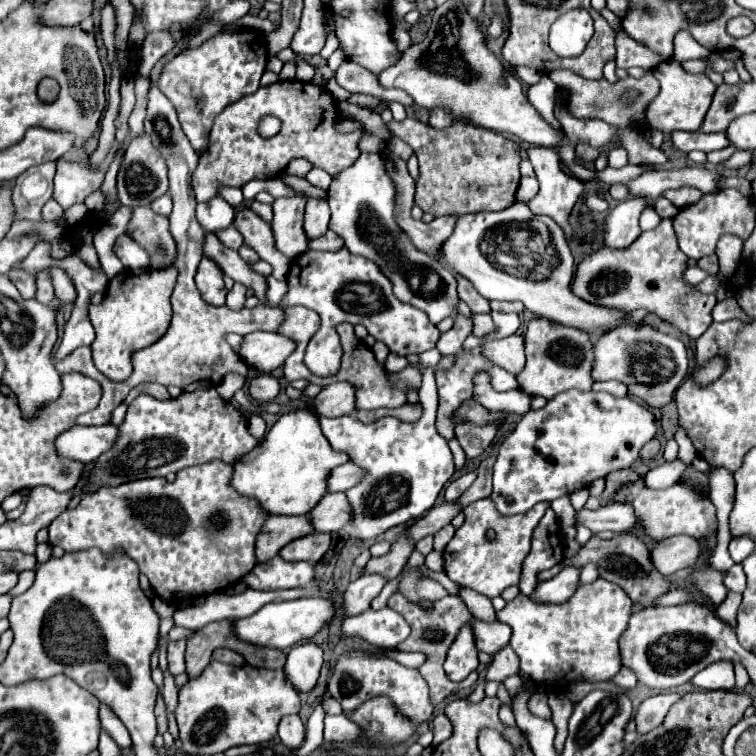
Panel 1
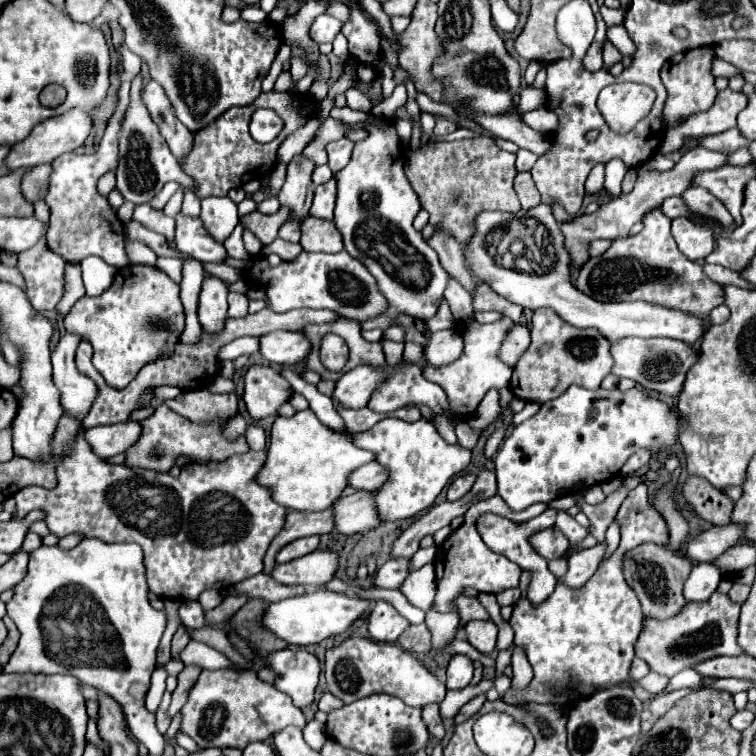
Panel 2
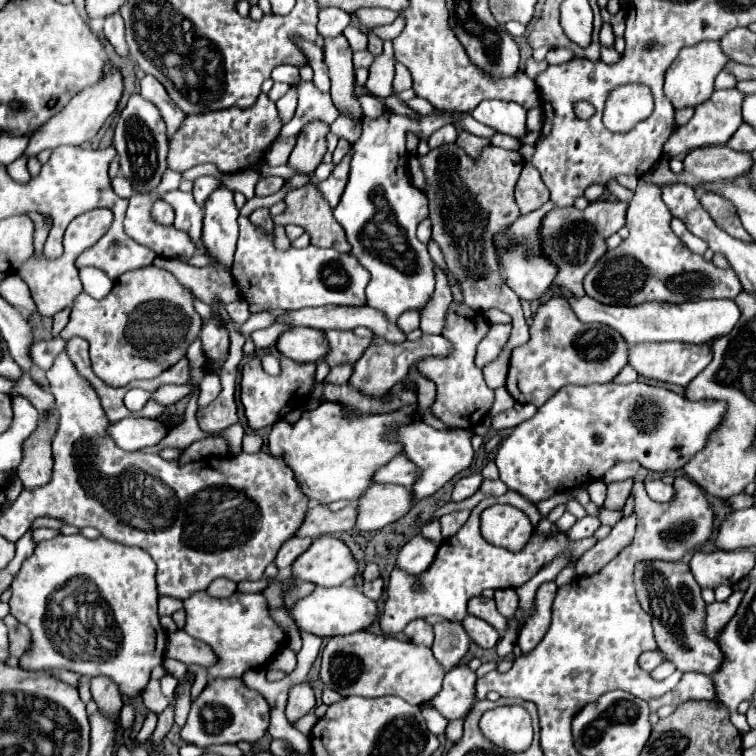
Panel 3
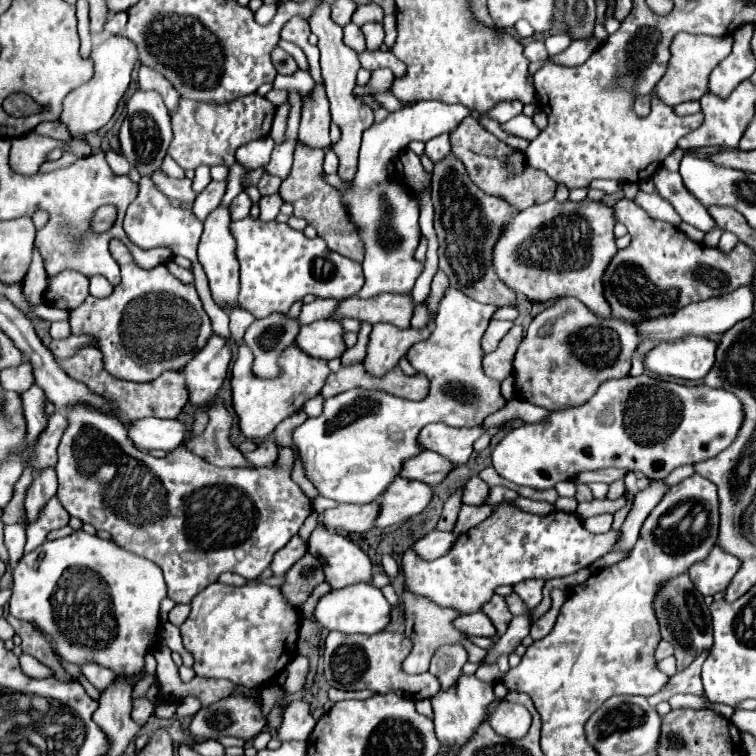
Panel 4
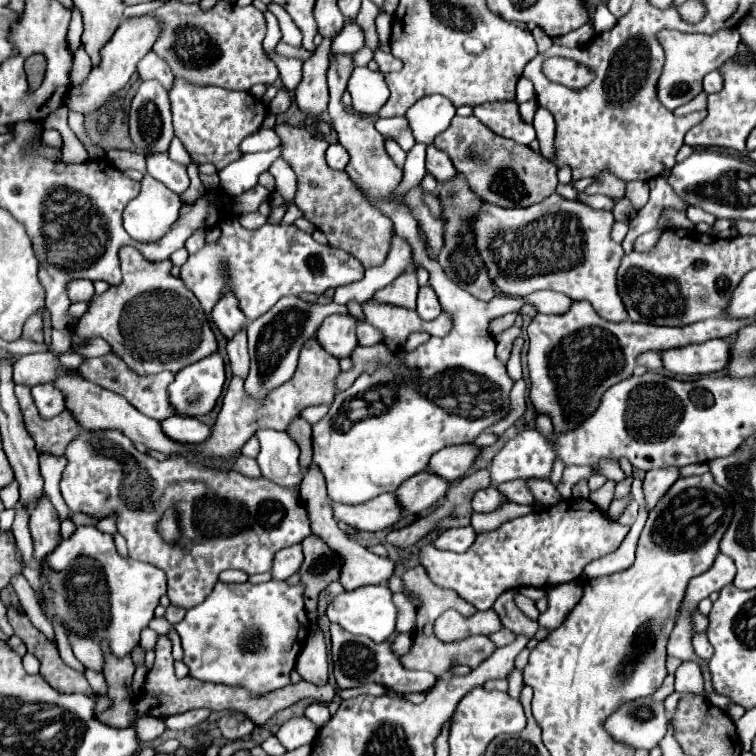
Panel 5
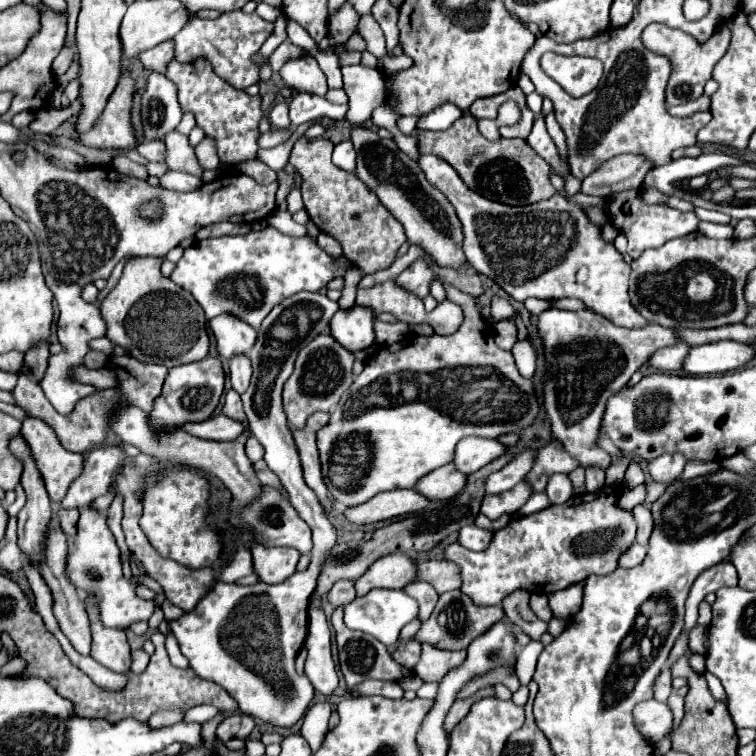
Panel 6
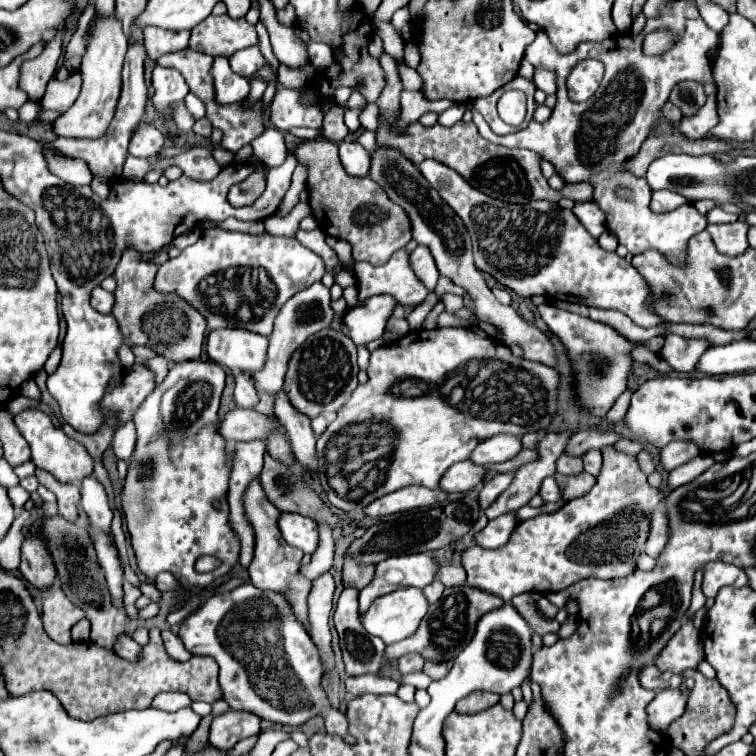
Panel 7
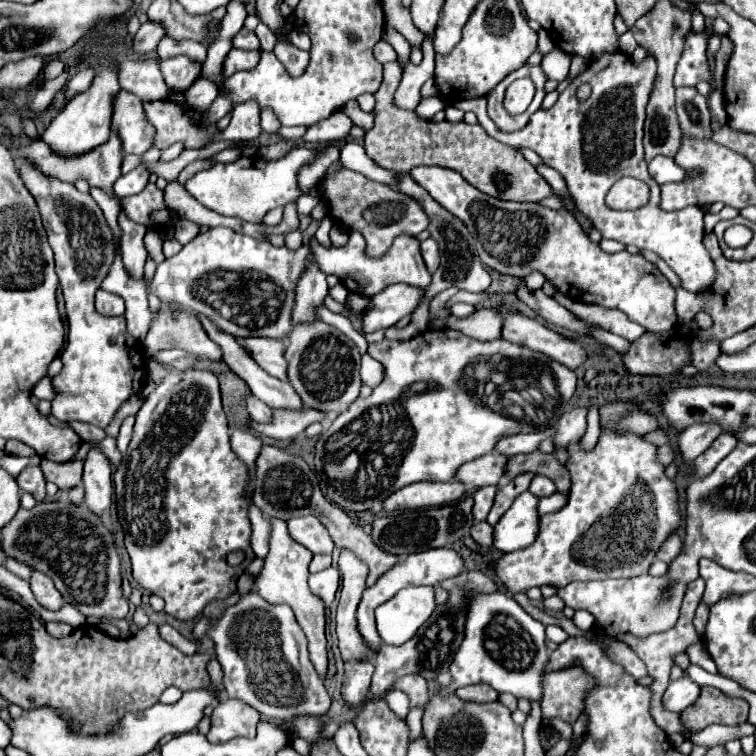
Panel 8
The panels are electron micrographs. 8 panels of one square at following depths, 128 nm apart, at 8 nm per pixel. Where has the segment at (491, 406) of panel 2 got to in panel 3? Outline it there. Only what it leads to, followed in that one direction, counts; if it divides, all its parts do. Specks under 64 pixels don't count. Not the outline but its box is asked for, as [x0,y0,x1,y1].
[420,144,528,388]

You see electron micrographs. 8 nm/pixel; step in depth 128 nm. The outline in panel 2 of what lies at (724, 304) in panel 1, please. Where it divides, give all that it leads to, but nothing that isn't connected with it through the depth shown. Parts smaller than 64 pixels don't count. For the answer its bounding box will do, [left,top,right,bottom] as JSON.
[464,212,730,344]

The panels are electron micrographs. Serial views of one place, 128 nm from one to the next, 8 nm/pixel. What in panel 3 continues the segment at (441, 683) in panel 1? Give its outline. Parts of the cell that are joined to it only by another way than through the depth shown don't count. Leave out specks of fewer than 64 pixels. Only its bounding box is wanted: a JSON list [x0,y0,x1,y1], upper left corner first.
[404,596,508,647]

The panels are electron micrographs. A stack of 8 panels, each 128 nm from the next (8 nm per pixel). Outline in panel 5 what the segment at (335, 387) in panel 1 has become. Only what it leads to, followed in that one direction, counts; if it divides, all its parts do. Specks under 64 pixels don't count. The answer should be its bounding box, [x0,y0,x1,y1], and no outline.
[362,300,452,352]

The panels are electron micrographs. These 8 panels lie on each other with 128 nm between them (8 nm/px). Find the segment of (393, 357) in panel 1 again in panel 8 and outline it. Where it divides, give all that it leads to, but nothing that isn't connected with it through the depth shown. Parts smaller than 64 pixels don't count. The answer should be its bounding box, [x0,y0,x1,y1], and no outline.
[422,238,440,272]

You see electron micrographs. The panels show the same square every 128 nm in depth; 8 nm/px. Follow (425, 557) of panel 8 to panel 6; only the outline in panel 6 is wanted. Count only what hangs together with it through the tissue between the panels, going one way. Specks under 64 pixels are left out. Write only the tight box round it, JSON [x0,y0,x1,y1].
[356,554,416,596]

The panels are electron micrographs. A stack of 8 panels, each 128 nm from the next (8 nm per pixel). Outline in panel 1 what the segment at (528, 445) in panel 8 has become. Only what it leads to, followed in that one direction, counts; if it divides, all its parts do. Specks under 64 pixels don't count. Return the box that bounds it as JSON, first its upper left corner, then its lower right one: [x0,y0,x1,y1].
[328,462,364,492]

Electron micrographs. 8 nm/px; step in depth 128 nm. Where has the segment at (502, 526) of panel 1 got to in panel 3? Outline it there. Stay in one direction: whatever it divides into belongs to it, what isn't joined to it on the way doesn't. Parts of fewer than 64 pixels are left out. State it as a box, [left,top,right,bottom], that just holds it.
[380,492,598,634]

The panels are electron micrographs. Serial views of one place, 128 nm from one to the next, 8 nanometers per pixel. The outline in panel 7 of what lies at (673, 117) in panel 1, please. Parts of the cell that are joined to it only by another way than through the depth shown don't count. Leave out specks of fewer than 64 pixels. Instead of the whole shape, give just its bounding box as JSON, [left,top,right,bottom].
[644,30,706,116]

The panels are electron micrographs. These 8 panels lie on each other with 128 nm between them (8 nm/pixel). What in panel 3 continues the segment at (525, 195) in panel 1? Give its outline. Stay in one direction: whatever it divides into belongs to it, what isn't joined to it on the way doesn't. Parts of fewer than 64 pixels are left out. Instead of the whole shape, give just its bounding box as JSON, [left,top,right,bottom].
[516,164,550,214]

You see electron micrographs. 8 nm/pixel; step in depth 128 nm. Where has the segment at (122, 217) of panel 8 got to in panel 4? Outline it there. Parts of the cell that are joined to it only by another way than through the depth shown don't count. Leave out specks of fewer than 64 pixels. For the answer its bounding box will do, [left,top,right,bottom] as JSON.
[70,240,214,382]

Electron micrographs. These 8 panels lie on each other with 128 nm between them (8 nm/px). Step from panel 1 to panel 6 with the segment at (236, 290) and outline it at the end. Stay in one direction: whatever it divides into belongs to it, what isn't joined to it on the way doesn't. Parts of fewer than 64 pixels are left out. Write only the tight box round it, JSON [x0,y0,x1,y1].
[230,356,252,394]

